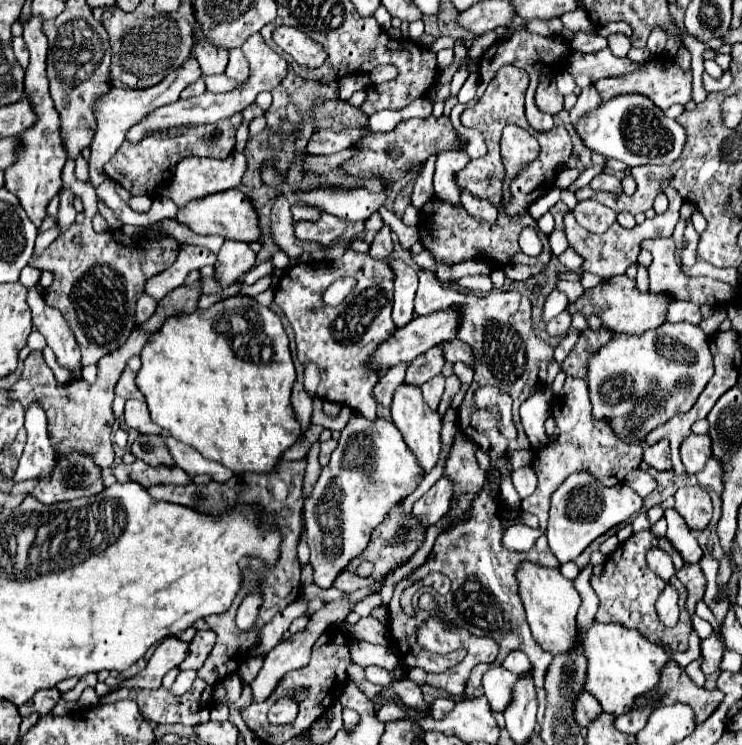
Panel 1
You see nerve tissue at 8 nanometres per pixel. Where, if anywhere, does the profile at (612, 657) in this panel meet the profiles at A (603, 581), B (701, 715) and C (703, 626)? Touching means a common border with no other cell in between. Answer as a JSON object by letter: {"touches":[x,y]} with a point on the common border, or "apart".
{"A":{"touches":[629,628]},"B":{"touches":[659,679]},"C":{"touches":[697,633]}}

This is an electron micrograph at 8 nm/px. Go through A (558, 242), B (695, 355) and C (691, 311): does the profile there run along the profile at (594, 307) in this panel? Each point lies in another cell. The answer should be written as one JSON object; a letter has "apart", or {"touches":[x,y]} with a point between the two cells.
{"A":"apart","B":{"touches":[642,332]},"C":{"touches":[666,310]}}

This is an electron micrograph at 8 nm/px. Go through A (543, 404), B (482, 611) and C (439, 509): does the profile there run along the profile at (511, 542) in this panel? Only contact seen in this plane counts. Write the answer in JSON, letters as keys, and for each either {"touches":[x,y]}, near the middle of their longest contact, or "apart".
{"A":{"touches":[551,406]},"B":{"touches":[516,550]},"C":"apart"}

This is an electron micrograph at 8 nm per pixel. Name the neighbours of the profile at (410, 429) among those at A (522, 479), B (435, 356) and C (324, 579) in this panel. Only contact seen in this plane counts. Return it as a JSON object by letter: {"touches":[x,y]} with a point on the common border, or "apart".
{"A":"apart","B":{"touches":[411,385]},"C":{"touches":[408,447]}}

